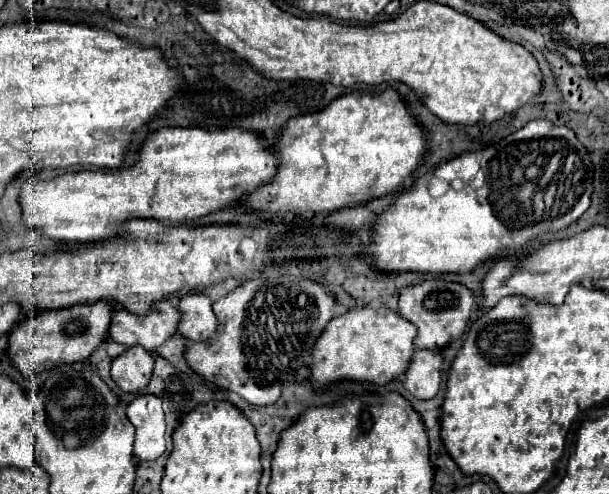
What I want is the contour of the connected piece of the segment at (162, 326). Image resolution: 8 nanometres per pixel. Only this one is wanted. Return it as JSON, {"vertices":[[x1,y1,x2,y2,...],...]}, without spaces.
{"vertices":[[158,301,146,315,134,315,126,309,112,315,108,337,126,347,140,345,146,351,156,351,166,339,178,333,180,311,170,301]]}

